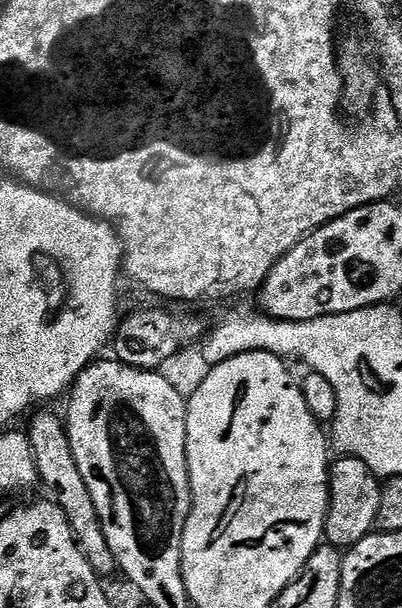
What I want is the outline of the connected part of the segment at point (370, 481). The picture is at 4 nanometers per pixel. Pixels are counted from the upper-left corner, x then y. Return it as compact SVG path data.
M345 455L336 459L328 469L328 521L324 523L324 534L331 547L347 550L376 528L382 484L366 462Z

